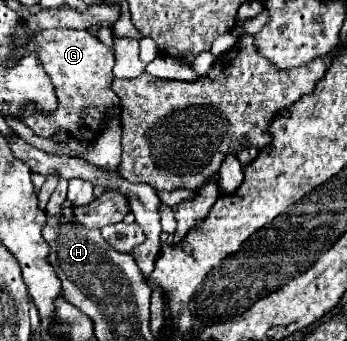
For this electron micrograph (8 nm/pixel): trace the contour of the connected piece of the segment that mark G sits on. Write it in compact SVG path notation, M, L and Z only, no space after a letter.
M46 30L36 34L28 48L38 52L40 62L44 64L44 70L56 88L58 108L48 116L34 112L34 108L26 108L22 122L38 136L52 136L56 130L64 128L78 140L94 140L102 130L106 108L120 102L110 88L114 80L114 52L104 46L90 30Z

